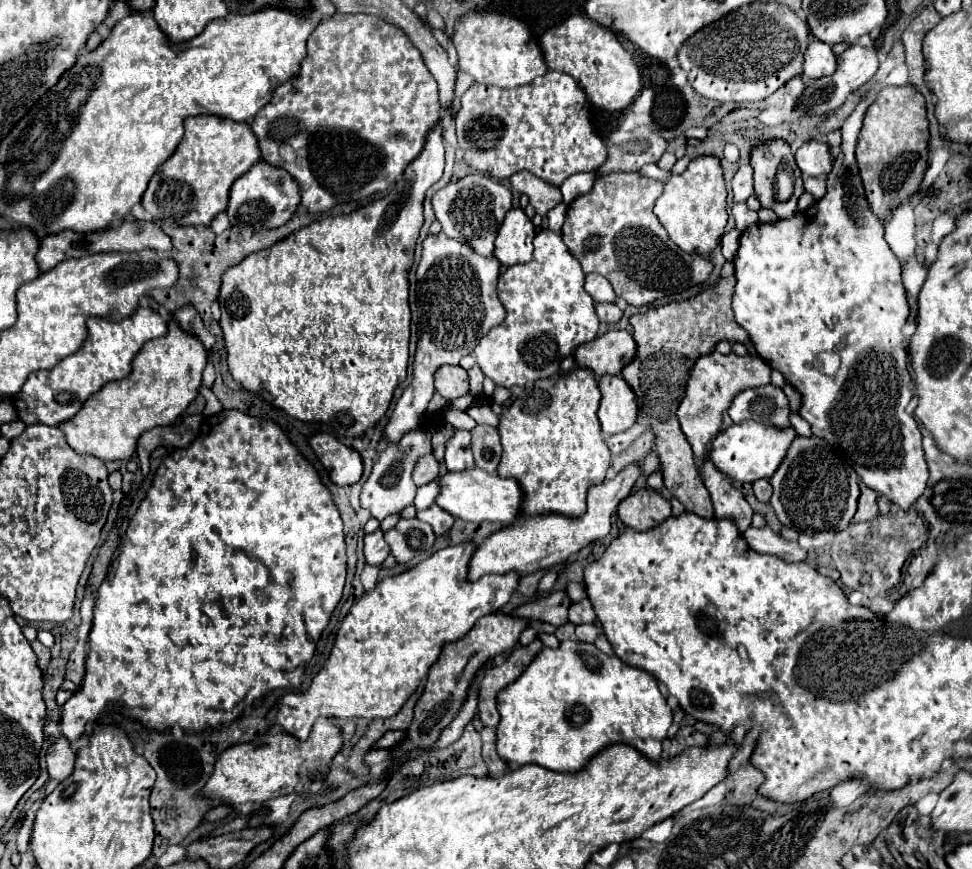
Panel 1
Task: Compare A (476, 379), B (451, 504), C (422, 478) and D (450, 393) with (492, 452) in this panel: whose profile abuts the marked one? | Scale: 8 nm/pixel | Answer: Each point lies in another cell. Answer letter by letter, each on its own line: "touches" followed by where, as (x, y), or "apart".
A: apart
B: touches (485, 471)
C: apart
D: apart

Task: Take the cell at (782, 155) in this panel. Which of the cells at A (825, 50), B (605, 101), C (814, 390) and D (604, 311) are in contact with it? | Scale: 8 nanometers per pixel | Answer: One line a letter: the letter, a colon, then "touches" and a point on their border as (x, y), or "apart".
A: apart
B: apart
C: touches (790, 216)
D: apart

